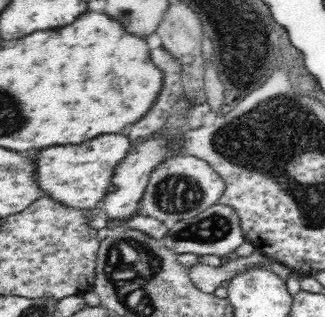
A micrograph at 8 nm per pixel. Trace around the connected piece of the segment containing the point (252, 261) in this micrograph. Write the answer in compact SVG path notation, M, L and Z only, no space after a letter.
M254 250L248 256L238 256L238 258L219 267L206 266L199 262L189 269L189 275L192 282L202 291L206 293L214 293L221 286L224 280L232 280L237 274L246 272L254 267L266 267L270 269L273 260L265 253Z

